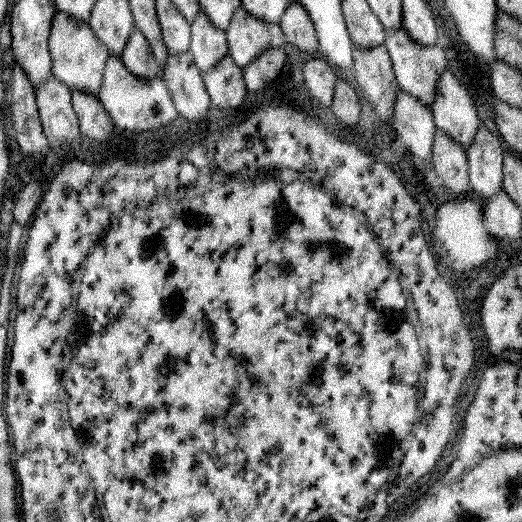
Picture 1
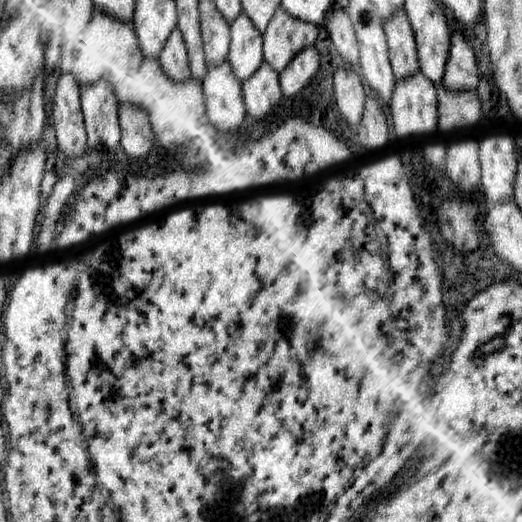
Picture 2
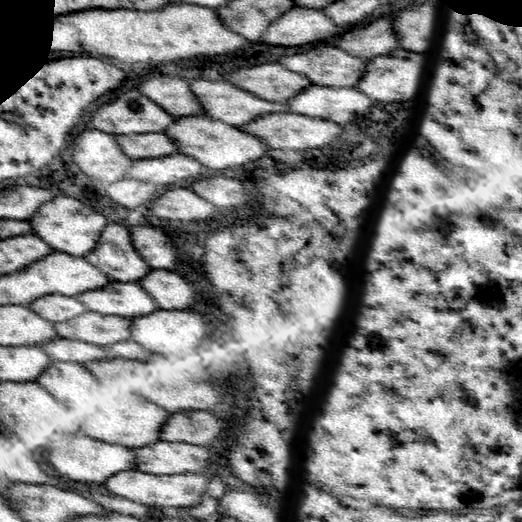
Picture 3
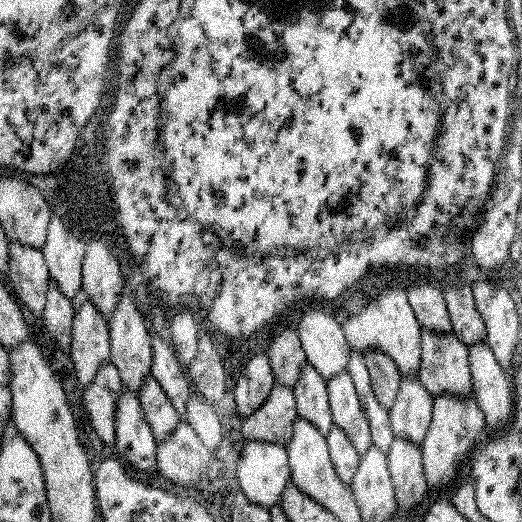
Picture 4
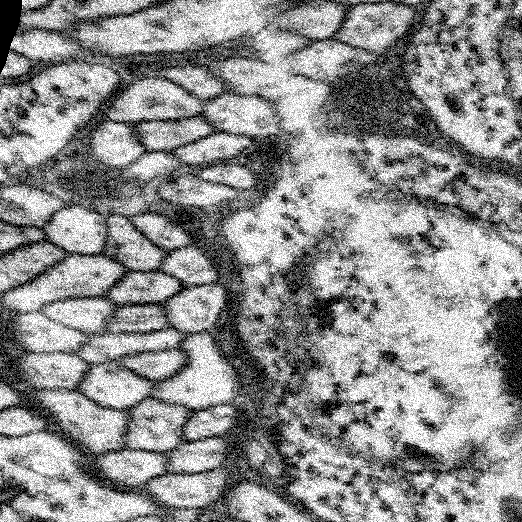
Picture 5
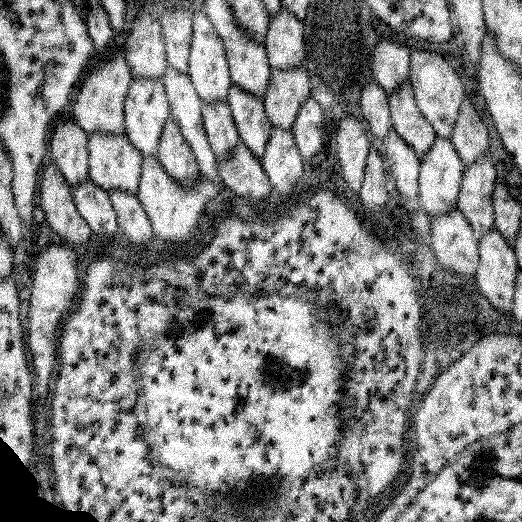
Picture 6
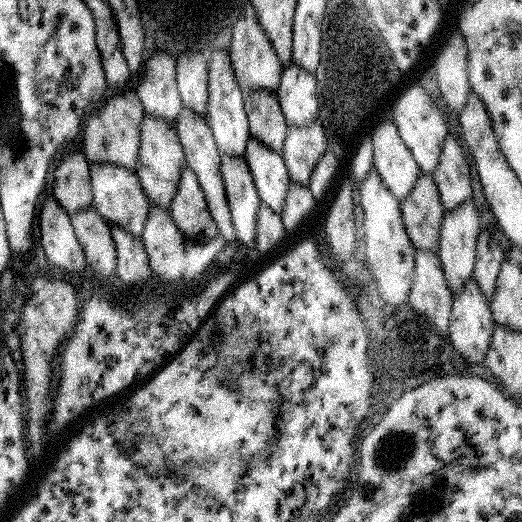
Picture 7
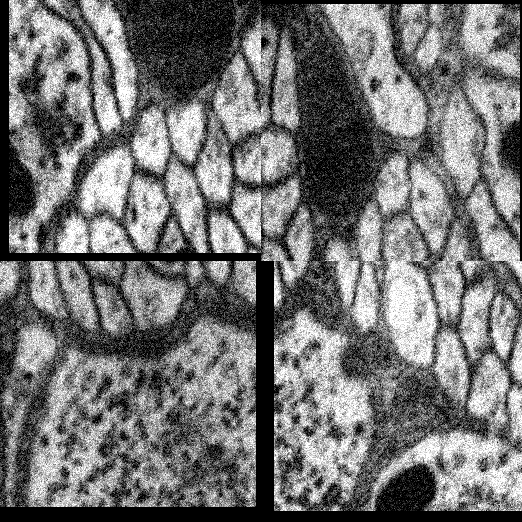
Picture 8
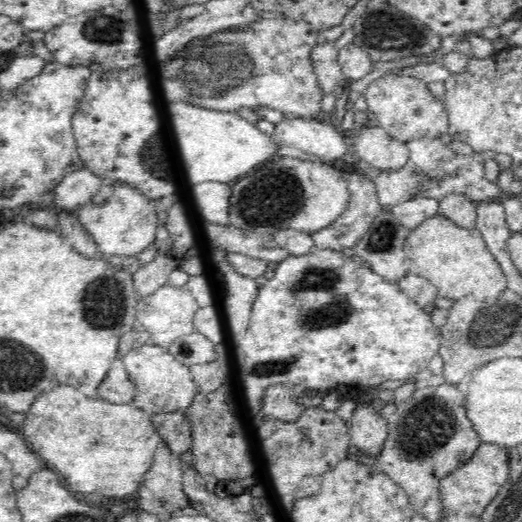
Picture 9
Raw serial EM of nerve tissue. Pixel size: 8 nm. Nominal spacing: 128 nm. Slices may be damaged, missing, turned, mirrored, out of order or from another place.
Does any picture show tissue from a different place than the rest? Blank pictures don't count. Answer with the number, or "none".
9

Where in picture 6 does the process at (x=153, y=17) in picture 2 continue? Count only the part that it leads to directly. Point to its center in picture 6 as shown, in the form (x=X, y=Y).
(x=147, y=109)

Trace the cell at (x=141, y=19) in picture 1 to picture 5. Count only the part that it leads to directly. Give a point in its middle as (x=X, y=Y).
(x=113, y=345)

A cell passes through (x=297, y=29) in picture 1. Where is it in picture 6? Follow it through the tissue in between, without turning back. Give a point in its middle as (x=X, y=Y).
(x=375, y=104)

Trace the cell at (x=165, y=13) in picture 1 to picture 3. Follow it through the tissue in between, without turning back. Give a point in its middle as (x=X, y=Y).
(x=94, y=327)

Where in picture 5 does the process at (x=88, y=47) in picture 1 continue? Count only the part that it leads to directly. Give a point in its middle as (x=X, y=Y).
(x=154, y=424)

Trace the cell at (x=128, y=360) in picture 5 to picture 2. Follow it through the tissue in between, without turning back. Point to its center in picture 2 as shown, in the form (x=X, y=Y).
(x=175, y=61)

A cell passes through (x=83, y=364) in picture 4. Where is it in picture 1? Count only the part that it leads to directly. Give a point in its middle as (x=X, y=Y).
(x=418, y=68)

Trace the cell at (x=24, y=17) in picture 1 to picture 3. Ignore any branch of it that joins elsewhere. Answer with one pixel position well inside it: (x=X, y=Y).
(x=84, y=459)

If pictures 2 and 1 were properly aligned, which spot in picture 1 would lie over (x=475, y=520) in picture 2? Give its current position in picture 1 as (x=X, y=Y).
(x=499, y=519)

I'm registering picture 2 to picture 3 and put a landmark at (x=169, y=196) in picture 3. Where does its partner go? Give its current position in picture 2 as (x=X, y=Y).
(x=359, y=93)

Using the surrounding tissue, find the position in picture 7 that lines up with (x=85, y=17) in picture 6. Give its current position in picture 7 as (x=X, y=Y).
(x=95, y=28)

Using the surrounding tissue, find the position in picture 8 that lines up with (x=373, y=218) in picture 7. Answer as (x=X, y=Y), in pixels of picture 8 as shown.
(x=392, y=270)

